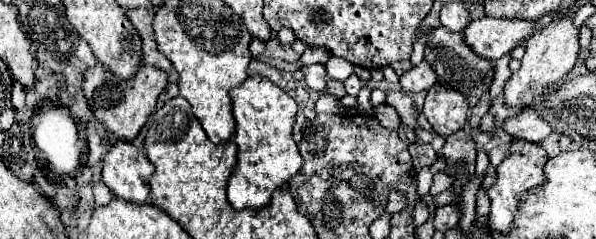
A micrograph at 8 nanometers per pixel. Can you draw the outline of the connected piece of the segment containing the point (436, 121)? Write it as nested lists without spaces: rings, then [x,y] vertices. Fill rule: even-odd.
[[[438,83],[438,85],[434,85],[434,87],[428,89],[426,107],[422,109],[422,113],[426,115],[426,119],[430,121],[430,125],[442,137],[448,137],[454,131],[462,129],[464,123],[466,123],[468,111],[470,111],[468,97],[462,95],[462,93],[458,93],[452,87],[442,85],[442,83]]]

